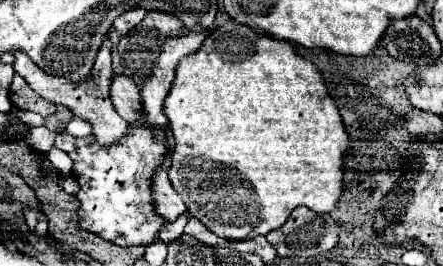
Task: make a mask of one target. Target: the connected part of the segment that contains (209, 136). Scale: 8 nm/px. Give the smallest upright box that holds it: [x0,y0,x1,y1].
[164,20,350,240]

